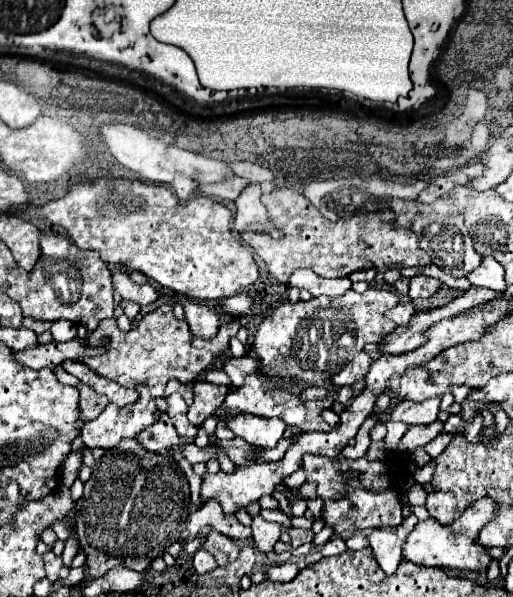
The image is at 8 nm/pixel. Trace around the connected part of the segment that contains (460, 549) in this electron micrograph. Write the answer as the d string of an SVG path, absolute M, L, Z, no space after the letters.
M483 497L475 501L463 515L451 525L441 525L435 519L425 519L415 525L403 545L403 557L425 567L449 567L449 569L463 569L463 571L485 571L489 567L491 557L485 553L481 545L475 543L477 533L481 527L497 517L497 503L493 499Z

